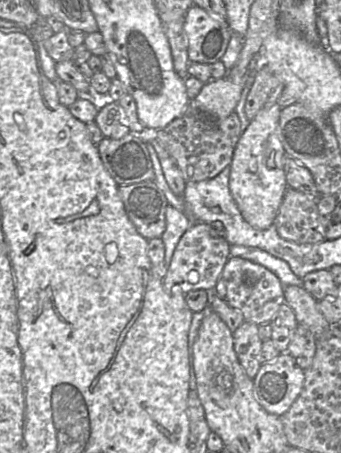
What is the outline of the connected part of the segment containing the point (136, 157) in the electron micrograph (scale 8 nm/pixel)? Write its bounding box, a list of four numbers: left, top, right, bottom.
[97,133,154,185]

